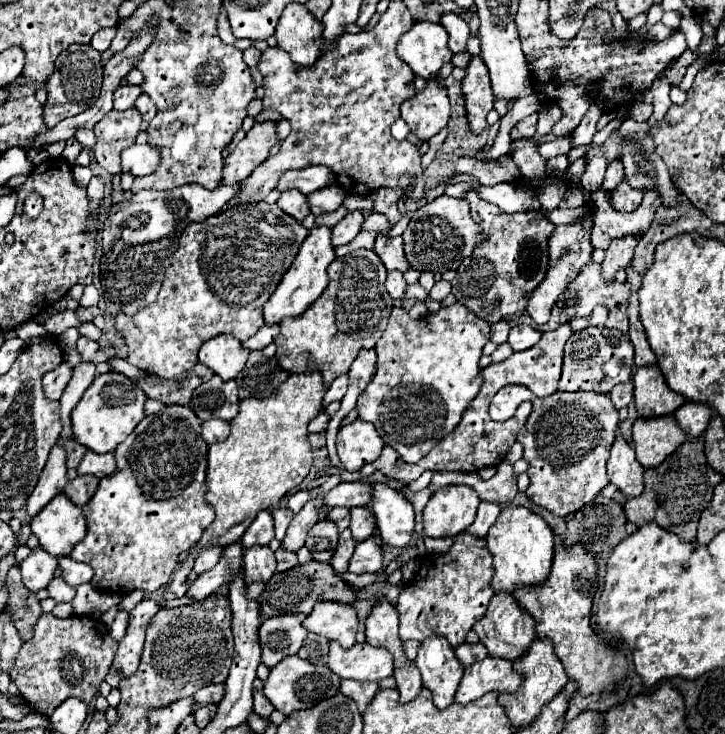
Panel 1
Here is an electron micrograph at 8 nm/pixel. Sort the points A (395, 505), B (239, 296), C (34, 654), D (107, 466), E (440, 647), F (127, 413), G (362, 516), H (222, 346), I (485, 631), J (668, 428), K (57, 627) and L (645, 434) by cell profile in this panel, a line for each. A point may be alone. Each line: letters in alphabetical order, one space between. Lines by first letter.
A
B
C K
D
E
F
G
H
I
J L

